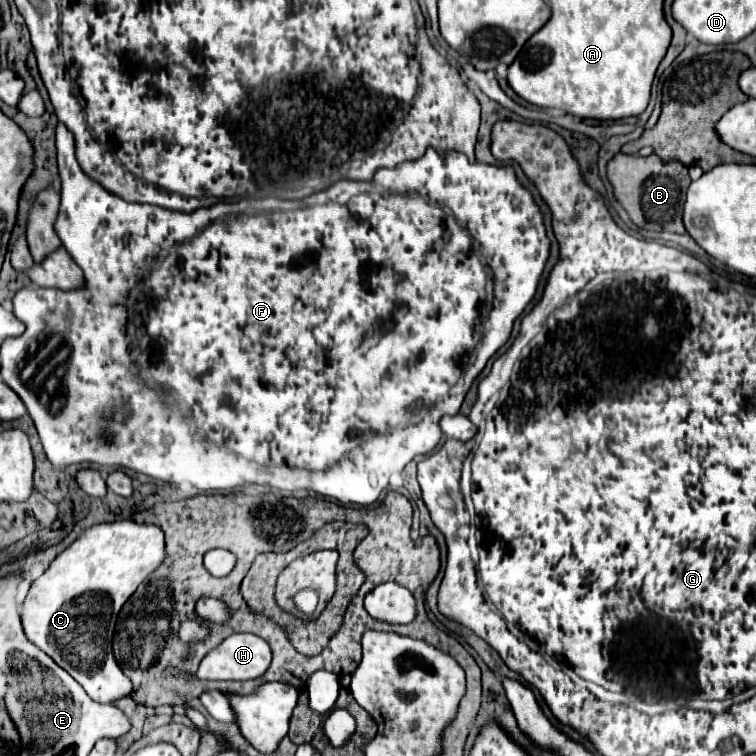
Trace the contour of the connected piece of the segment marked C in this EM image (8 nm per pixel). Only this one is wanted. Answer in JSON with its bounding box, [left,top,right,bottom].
[21,520,165,702]

